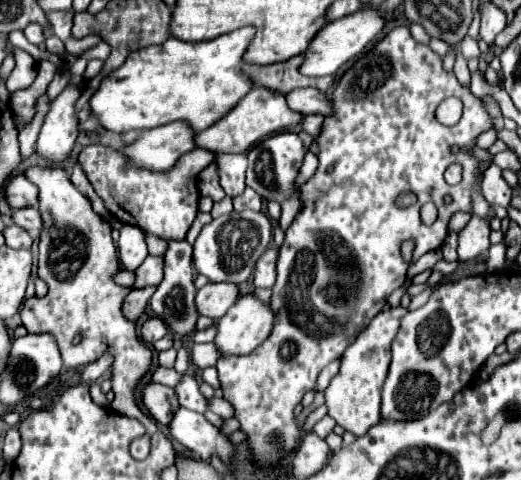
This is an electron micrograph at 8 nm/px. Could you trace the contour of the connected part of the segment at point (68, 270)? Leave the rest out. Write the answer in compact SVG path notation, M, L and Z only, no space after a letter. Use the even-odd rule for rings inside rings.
M30 166L24 170L24 176L40 190L38 210L44 228L40 232L38 276L50 284L50 292L44 298L26 300L20 312L22 324L32 334L52 334L60 346L66 368L82 368L104 352L110 352L114 356L112 390L116 394L110 408L122 416L140 420L148 436L152 436L158 424L136 406L132 394L136 382L150 368L152 350L138 340L136 324L122 316L122 302L130 290L116 286L112 280L112 274L120 266L110 236L112 228L90 208L90 200L70 184L70 176L62 166ZM76 334L82 338L80 344L72 344Z

